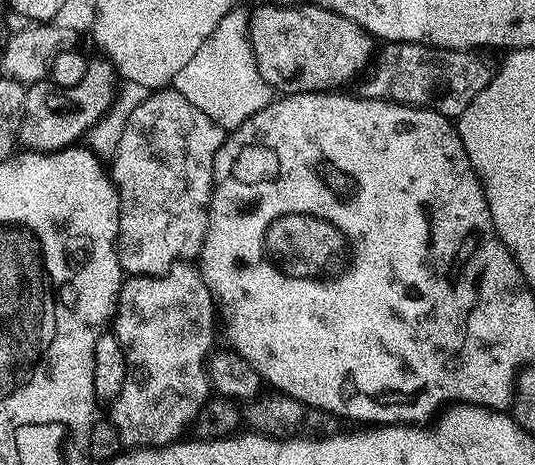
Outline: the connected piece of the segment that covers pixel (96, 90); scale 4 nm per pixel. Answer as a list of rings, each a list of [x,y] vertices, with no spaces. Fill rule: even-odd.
[[[98,57],[83,71],[83,76],[76,83],[71,83],[68,87],[58,87],[52,81],[32,83],[26,88],[27,96],[23,106],[23,120],[19,126],[19,143],[26,150],[36,153],[46,153],[49,151],[61,151],[72,145],[78,144],[86,136],[90,127],[98,122],[103,115],[107,114],[112,103],[116,99],[117,92],[117,67],[110,59]]]

